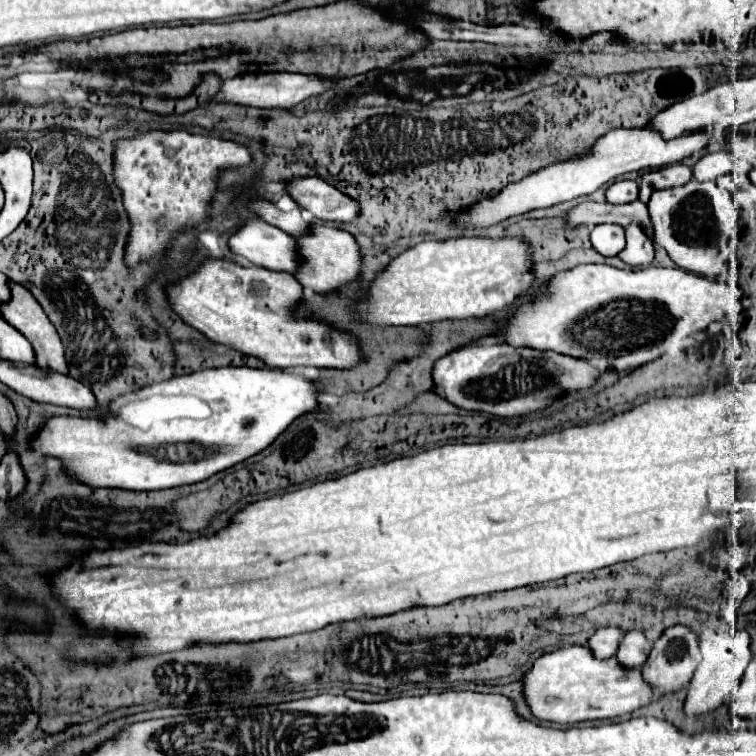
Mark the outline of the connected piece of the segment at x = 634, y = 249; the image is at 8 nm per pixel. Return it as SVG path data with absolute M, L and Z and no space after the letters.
M638 224L626 226L626 248L618 254L630 266L650 266L654 260L654 246Z

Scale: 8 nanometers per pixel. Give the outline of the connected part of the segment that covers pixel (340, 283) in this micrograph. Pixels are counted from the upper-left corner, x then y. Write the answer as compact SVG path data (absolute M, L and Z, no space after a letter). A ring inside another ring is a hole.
M314 224L312 232L314 232L312 236L298 240L300 254L302 254L302 264L300 264L300 274L296 274L296 280L302 286L314 288L314 292L320 294L320 296L338 294L346 284L356 282L362 274L360 246L356 246L356 238L352 238L352 234L348 234L344 230ZM322 262L324 262L324 268L320 266Z

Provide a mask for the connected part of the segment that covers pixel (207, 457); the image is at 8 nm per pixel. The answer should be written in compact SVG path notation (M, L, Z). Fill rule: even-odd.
M228 366L228 368L210 368L210 370L200 370L194 374L186 374L186 376L174 376L170 380L140 388L138 392L134 392L132 396L122 396L118 400L112 402L112 418L106 418L104 422L100 420L86 420L86 418L70 418L70 416L60 416L60 418L52 418L48 420L48 424L44 426L44 430L36 436L34 440L34 448L38 448L42 454L46 456L54 456L60 458L68 470L72 472L74 478L78 478L84 484L90 486L106 486L106 488L126 488L126 490L162 490L162 488L174 488L174 486L184 486L184 484L194 484L194 482L202 482L206 478L210 478L216 472L222 472L226 468L232 468L256 454L260 454L262 450L266 450L296 418L308 414L308 412L320 412L322 406L318 402L318 392L320 392L320 384L312 378L288 372L288 370L280 370L280 368L250 368L250 366Z

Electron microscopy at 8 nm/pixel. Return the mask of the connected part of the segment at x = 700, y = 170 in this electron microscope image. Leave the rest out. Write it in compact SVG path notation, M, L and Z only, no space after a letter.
M714 152L700 158L700 162L694 166L694 178L698 182L716 180L718 176L730 174L734 170L732 154L730 152Z

